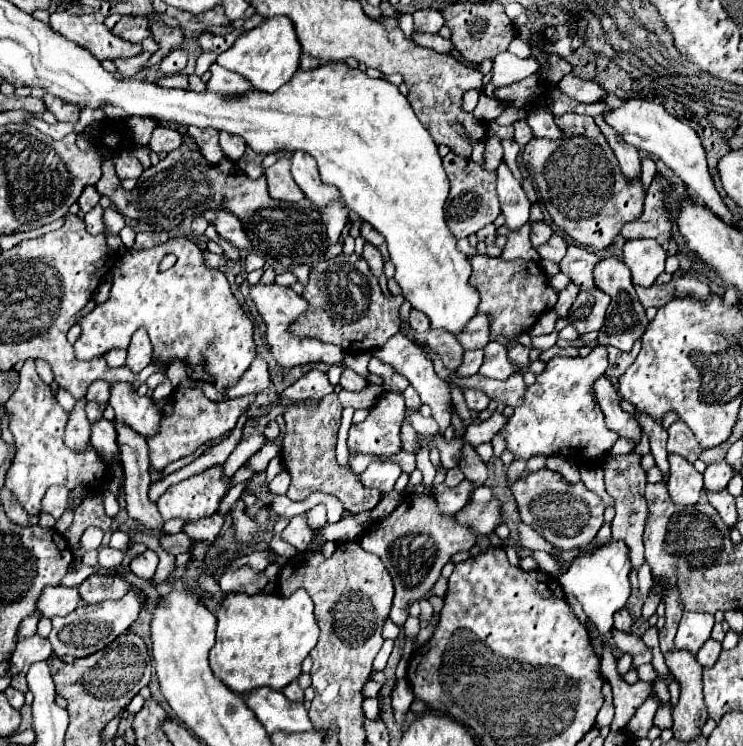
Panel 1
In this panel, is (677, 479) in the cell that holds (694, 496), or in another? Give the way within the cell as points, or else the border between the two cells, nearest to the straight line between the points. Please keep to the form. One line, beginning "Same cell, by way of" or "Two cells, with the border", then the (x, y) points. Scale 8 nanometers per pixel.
Same cell, by way of (683, 488)

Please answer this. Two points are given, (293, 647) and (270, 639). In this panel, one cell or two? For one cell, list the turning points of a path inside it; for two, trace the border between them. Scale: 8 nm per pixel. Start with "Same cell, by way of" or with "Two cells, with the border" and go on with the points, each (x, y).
Same cell, by way of (286, 635), (279, 625)

